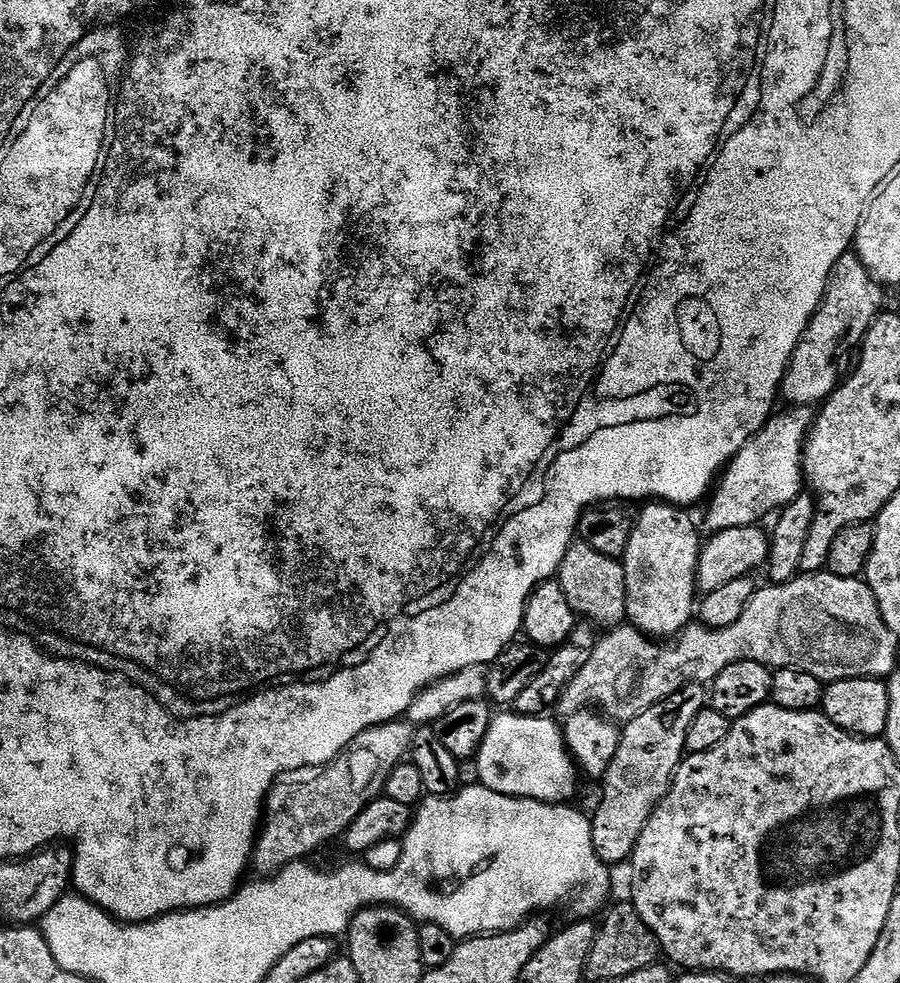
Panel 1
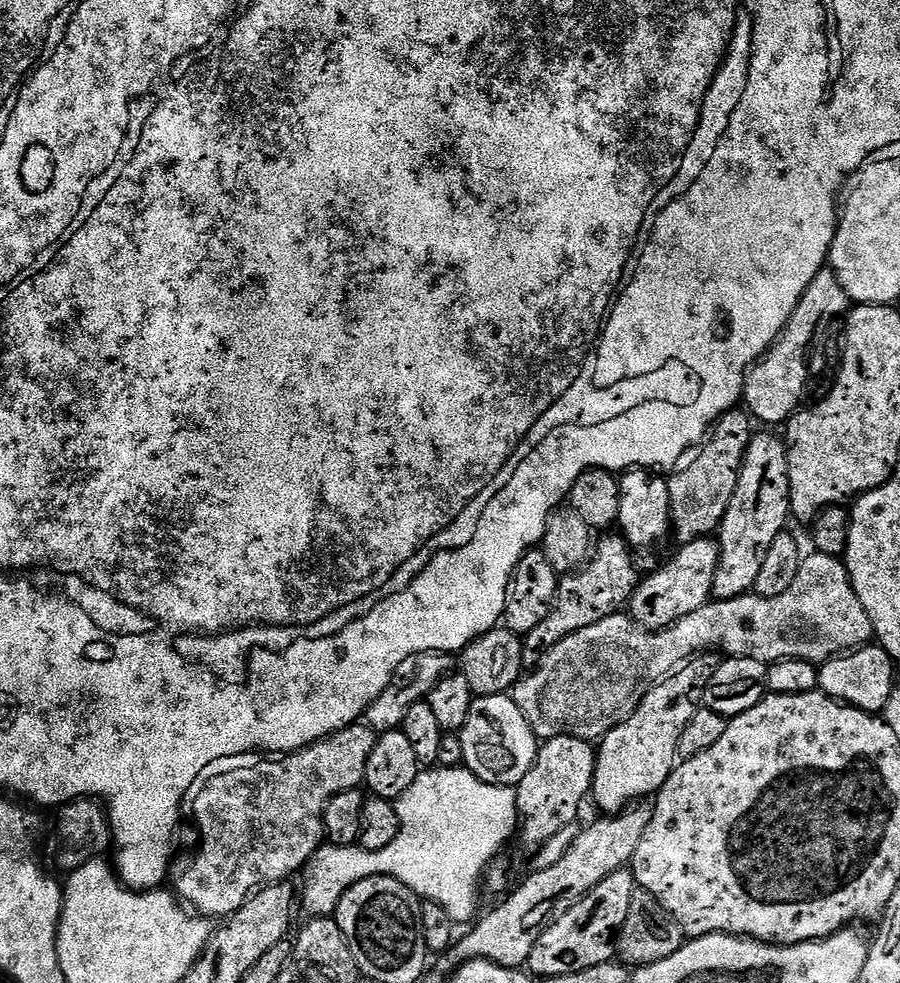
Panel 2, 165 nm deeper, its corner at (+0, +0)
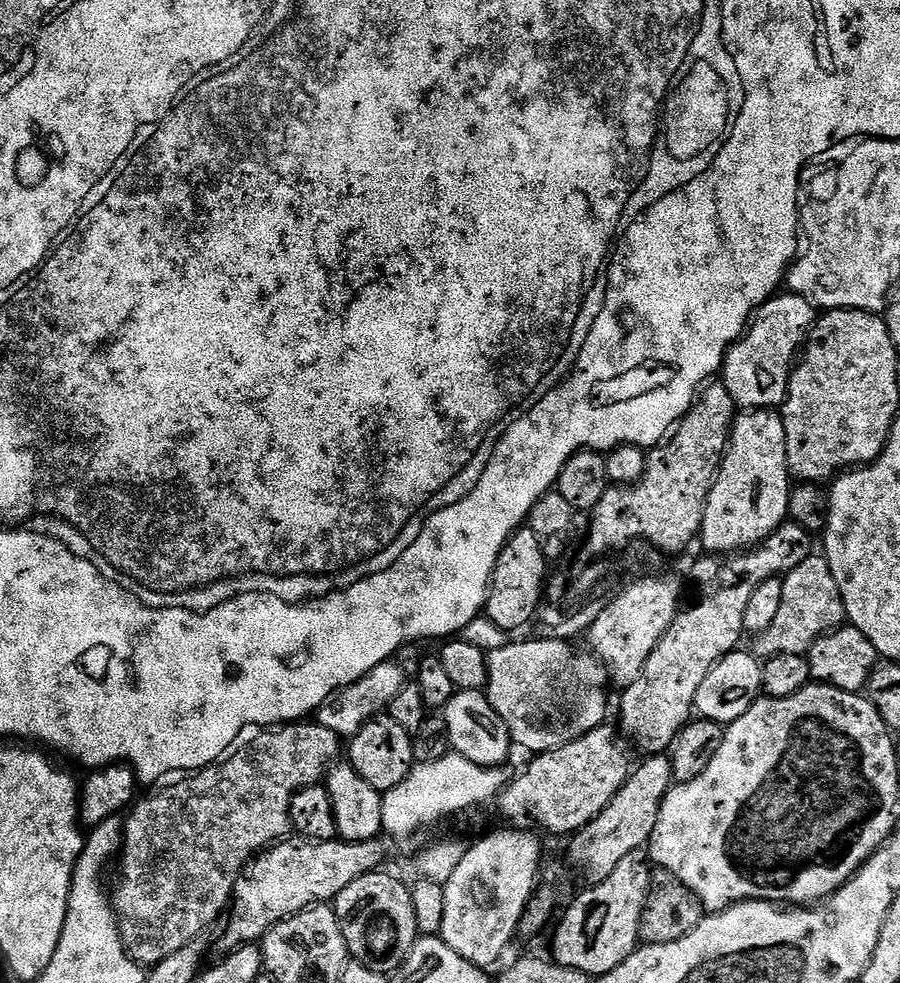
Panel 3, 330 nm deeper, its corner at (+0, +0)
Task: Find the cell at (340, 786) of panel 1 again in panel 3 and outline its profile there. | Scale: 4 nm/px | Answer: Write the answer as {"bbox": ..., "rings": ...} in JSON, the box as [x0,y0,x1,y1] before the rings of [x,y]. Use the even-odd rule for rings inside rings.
{"bbox":[110,722,342,966],"rings":[[[315,722],[282,724],[269,727],[261,732],[264,733],[261,736],[254,737],[249,744],[241,743],[227,758],[211,764],[208,768],[201,768],[198,772],[193,772],[177,779],[180,780],[177,784],[172,784],[169,788],[164,788],[161,792],[156,792],[153,796],[146,797],[145,800],[143,798],[137,799],[127,813],[124,826],[124,844],[121,845],[118,853],[120,873],[116,876],[116,889],[111,889],[110,899],[112,911],[116,914],[116,922],[120,926],[120,937],[124,943],[124,949],[137,964],[141,966],[155,966],[162,963],[166,958],[170,958],[170,954],[174,954],[174,950],[182,950],[182,946],[186,946],[198,936],[205,935],[209,931],[207,928],[220,915],[222,915],[221,917],[225,915],[236,890],[236,879],[240,877],[240,873],[244,871],[249,861],[257,854],[265,851],[269,846],[283,841],[293,831],[292,815],[288,811],[292,805],[294,794],[298,794],[303,788],[317,787],[342,756],[341,736],[334,734],[334,730],[326,730],[326,726]]]}

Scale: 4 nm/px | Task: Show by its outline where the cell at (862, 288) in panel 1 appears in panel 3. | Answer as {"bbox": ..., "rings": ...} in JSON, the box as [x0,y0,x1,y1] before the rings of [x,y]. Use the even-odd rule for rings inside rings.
{"bbox":[722,291,817,410],"rings":[[[789,291],[773,296],[756,309],[750,327],[724,355],[722,383],[730,390],[730,398],[734,398],[737,409],[776,410],[783,405],[793,365],[817,319],[816,305]]]}

